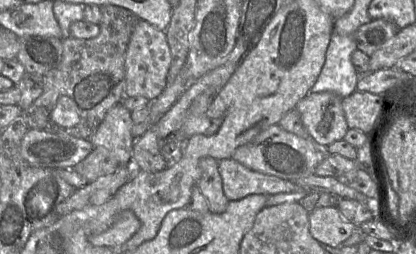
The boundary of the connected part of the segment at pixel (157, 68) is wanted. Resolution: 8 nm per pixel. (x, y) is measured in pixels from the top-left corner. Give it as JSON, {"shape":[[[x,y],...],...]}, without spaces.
{"shape":[[[139,19],[130,36],[125,55],[126,96],[142,96],[150,101],[156,99],[168,85],[167,75],[171,61],[172,56],[165,31]]]}

